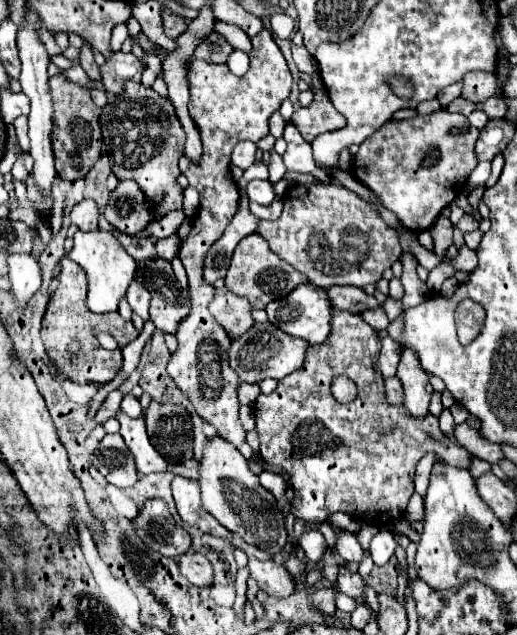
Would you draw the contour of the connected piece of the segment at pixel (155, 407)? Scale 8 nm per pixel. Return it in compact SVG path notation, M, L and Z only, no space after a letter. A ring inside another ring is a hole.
M153 400L145 410L145 422L153 448L169 464L193 458L193 422L187 408Z

